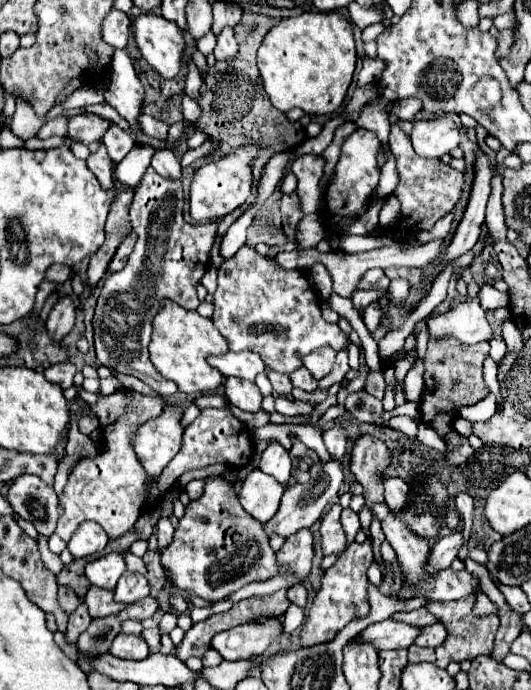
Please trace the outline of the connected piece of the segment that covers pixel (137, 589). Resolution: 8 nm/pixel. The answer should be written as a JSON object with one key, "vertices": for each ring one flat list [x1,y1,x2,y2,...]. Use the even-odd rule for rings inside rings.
{"vertices":[[125,573,117,587,115,587,115,601,119,603,135,603,143,597,149,595,149,583,147,583,147,577,145,575,139,575,139,573]]}

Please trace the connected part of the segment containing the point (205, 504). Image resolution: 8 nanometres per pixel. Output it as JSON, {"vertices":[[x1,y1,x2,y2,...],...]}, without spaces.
{"vertices":[[221,477,205,481,205,493,193,501,179,521,173,543,161,553,161,563,171,571,171,581,183,591,195,591,207,603,223,601,253,581,277,575,275,553,267,543,263,525,239,505,233,485]]}

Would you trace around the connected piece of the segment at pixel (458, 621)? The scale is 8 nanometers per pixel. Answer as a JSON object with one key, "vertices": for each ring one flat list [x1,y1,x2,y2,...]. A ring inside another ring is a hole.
{"vertices":[[471,597,463,599,463,601,447,601,447,603,433,601,433,603,429,603,427,609,439,621,443,621,443,625,447,627,449,637,441,647,435,647,435,649,423,649,423,647,411,645,409,647,409,663,427,661,427,663,433,663,437,667,447,667,451,661,461,663,465,659,473,661,479,655,489,655,493,651,493,639,495,639,495,631,499,627,499,617,497,615,477,617,477,615,473,615,473,605,475,605,475,599,471,599]]}

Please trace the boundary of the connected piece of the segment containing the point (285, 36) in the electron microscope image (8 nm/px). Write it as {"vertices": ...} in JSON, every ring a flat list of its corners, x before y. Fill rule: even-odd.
{"vertices":[[309,11,281,19,263,39,257,53,257,67,265,91,279,111,293,107,309,115,333,113,345,99,355,71,355,39,351,23,341,13]]}

